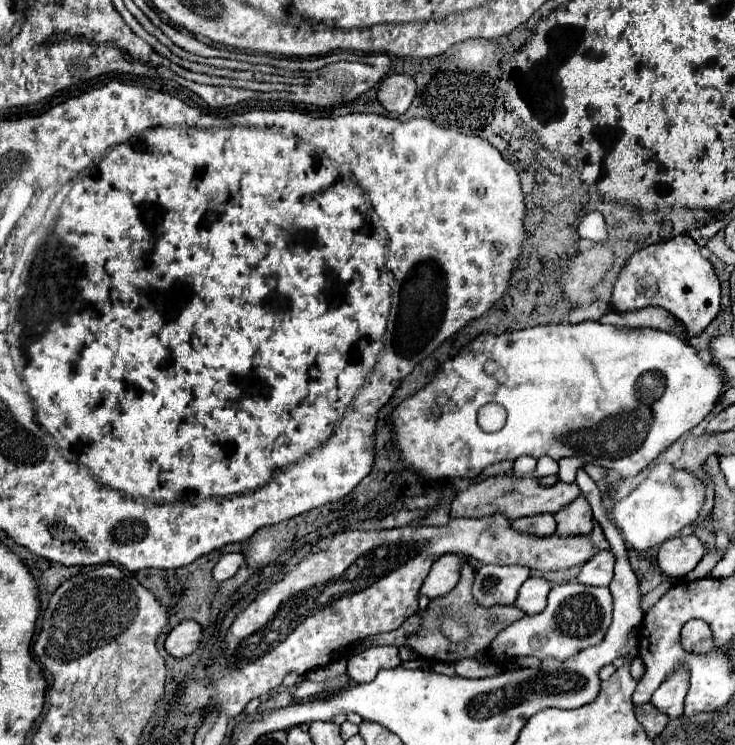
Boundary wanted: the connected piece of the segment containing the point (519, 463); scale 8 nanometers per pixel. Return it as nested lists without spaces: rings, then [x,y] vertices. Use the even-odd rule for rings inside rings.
[[[523,455],[515,461],[515,467],[513,467],[513,475],[515,477],[527,477],[535,471],[535,465],[537,465],[537,459],[531,457],[531,455]]]

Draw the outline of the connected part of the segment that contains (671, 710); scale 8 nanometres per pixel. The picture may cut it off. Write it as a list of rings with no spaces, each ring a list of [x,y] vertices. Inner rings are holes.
[[[679,667],[677,671],[673,671],[669,675],[669,679],[665,679],[665,683],[661,683],[661,687],[653,693],[651,703],[667,713],[671,719],[679,717],[683,713],[683,701],[689,689],[689,669],[687,667]]]

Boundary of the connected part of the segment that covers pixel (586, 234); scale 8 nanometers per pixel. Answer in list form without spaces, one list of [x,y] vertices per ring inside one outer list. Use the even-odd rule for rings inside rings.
[[[597,211],[589,213],[589,215],[581,221],[581,225],[579,225],[577,231],[579,231],[579,237],[581,237],[581,239],[589,239],[589,241],[593,241],[593,243],[603,243],[603,245],[605,245],[607,239],[609,239],[605,219],[603,219],[603,215],[597,213]]]

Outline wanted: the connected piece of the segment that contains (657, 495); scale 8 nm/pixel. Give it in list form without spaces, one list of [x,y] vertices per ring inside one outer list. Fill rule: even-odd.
[[[655,463],[645,481],[631,491],[625,499],[617,501],[611,509],[611,519],[621,529],[625,545],[629,549],[645,551],[675,537],[683,527],[695,523],[705,503],[705,485],[697,475],[675,469],[669,463]]]

